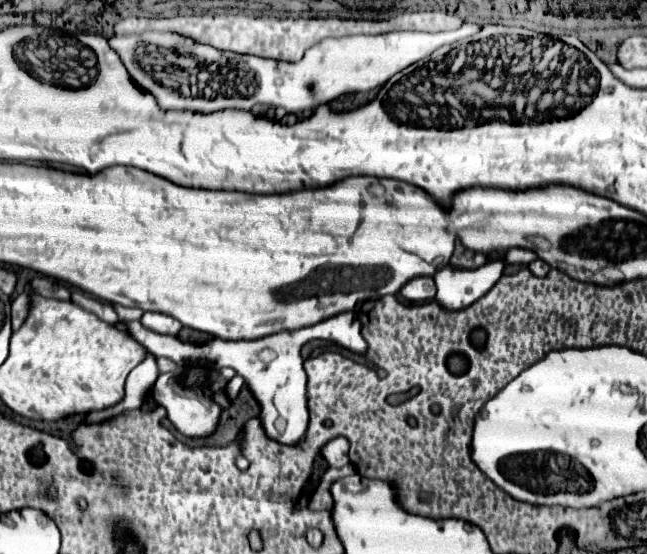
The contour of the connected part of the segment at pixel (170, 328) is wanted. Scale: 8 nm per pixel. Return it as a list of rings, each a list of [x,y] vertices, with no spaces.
[[[145,312],[141,318],[141,324],[161,334],[177,334],[181,330],[181,324],[175,318],[169,318],[167,314],[159,314],[159,312]]]

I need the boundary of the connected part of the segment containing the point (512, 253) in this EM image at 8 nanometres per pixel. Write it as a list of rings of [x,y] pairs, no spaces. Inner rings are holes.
[[[511,248],[505,254],[507,264],[529,264],[529,260],[535,258],[535,252],[527,252],[527,248]]]

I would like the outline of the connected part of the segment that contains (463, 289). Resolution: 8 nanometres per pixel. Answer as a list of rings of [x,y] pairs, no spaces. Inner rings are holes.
[[[489,260],[481,268],[449,268],[449,264],[435,272],[437,302],[445,304],[449,310],[465,308],[481,298],[503,274],[503,260]]]

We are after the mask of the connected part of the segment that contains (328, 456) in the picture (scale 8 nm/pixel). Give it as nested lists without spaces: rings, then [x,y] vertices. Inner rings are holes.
[[[335,438],[335,440],[331,440],[329,444],[325,444],[323,456],[325,456],[325,460],[329,462],[329,466],[341,468],[341,466],[349,464],[347,450],[349,450],[349,442],[347,442],[347,438]]]

